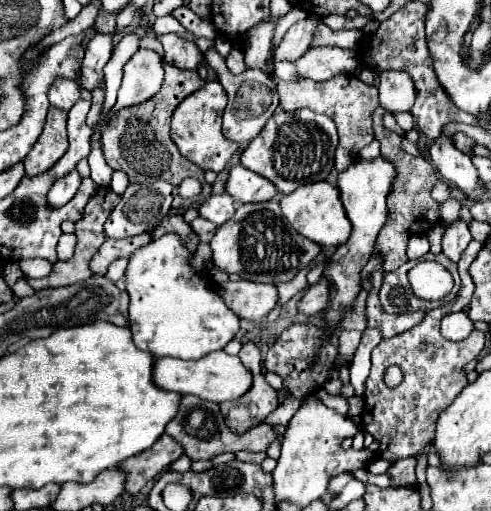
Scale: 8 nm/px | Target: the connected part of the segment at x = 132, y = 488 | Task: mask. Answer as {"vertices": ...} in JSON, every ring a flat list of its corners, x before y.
{"vertices":[[161,435,151,449,119,463,117,467,123,469,123,473,127,475,125,493,137,495,147,485,147,481,155,479,161,471,167,469,171,461,175,461,181,455,183,455,183,449,179,449,179,443,171,441,171,437,167,435]]}

